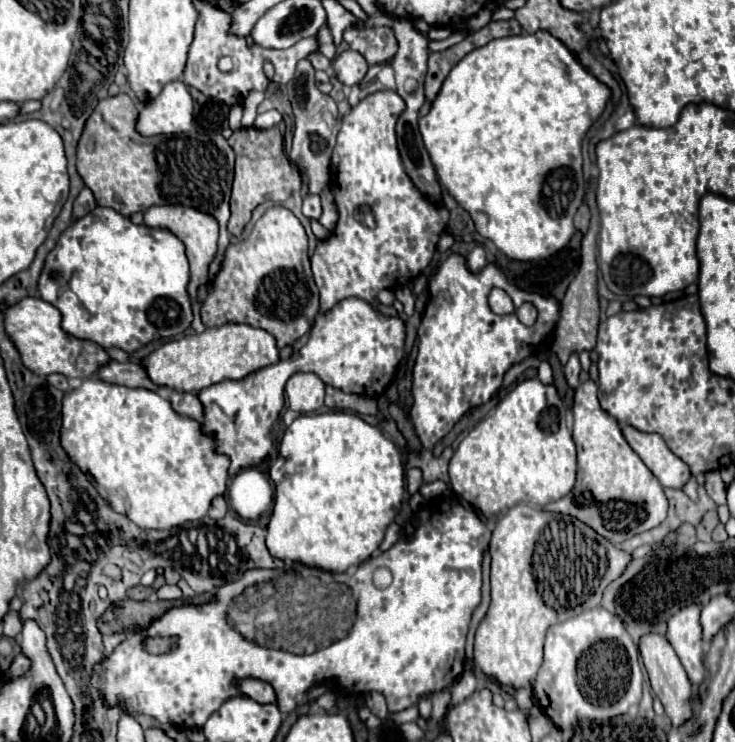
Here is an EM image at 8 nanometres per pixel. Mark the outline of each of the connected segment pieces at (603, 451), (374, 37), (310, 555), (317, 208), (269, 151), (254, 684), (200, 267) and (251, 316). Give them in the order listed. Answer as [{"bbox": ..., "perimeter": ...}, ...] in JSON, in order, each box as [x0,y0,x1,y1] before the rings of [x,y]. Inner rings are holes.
[{"bbox":[544,379,668,545],"perimeter":[[[592,379],[576,387],[572,407],[572,437],[578,449],[576,485],[568,495],[548,503],[544,509],[572,515],[592,527],[604,539],[610,539],[618,545],[638,533],[658,527],[666,519],[668,499],[658,479],[622,437],[616,419],[600,407],[596,391],[598,387]]]},{"bbox":[344,27,398,65],"perimeter":[[[386,27],[376,29],[346,29],[344,39],[348,41],[350,49],[358,51],[368,65],[386,63],[398,51],[398,41],[394,33]]]},{"bbox":[266,411,404,571],"perimeter":[[[328,411],[328,413],[312,413],[312,415],[300,415],[292,421],[292,425],[284,431],[284,437],[278,447],[278,457],[270,465],[270,479],[276,485],[276,501],[274,501],[274,511],[267,526],[266,545],[270,553],[278,559],[292,559],[304,565],[314,565],[324,571],[348,571],[362,561],[370,559],[370,555],[380,547],[386,527],[394,521],[400,503],[402,503],[402,493],[404,493],[404,465],[398,447],[394,441],[384,437],[380,427],[366,423],[362,417],[354,413],[344,413],[344,411]]]},{"bbox":[302,193,322,219],"perimeter":[[[308,193],[302,201],[302,213],[308,217],[308,219],[318,219],[322,215],[322,205],[320,205],[320,197],[318,195],[312,195]]]},{"bbox":[228,127,302,235],"perimeter":[[[242,127],[232,133],[228,139],[230,147],[236,153],[236,171],[234,171],[234,183],[232,183],[232,197],[230,197],[230,209],[232,217],[228,221],[228,231],[232,235],[240,235],[244,225],[250,221],[252,211],[264,203],[264,201],[286,201],[292,193],[300,191],[302,179],[300,171],[294,169],[294,165],[288,161],[284,147],[282,147],[282,135],[278,127],[272,129],[256,129],[256,127]]]},{"bbox":[238,679,276,705],"perimeter":[[[242,679],[238,685],[240,685],[240,691],[244,695],[248,695],[250,699],[254,699],[258,703],[274,703],[276,705],[274,689],[268,683],[258,681],[258,679]]]},{"bbox":[144,205,218,301],"perimeter":[[[158,205],[158,207],[150,207],[144,213],[144,225],[152,227],[152,229],[166,229],[172,235],[176,235],[184,247],[186,247],[186,257],[190,261],[190,283],[188,283],[188,295],[192,301],[196,301],[198,297],[198,287],[204,285],[208,281],[208,267],[216,257],[216,241],[218,241],[218,223],[214,217],[200,213],[192,207],[182,207],[182,205]]]},{"bbox":[200,207,320,349],"perimeter":[[[270,207],[244,241],[228,245],[222,267],[210,281],[210,291],[202,301],[200,315],[206,327],[246,323],[264,329],[274,335],[278,349],[284,349],[290,345],[286,337],[302,337],[310,331],[312,325],[308,317],[316,317],[320,309],[318,293],[314,288],[308,237],[302,223],[292,211]]]}]

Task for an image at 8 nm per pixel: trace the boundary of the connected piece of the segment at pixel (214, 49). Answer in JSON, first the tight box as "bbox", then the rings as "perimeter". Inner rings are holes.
{"bbox":[182,1,318,105],"perimeter":[[[196,1],[194,5],[196,5],[196,9],[198,9],[198,23],[196,23],[194,41],[192,41],[190,51],[188,51],[188,63],[186,63],[184,79],[182,79],[182,81],[184,81],[188,87],[194,87],[194,89],[202,91],[202,93],[208,95],[208,97],[222,99],[222,101],[228,103],[228,105],[238,105],[238,103],[242,103],[252,89],[256,89],[256,91],[266,91],[266,87],[268,87],[270,81],[268,81],[268,77],[266,77],[264,71],[262,71],[264,61],[272,61],[272,63],[274,63],[274,69],[276,69],[274,81],[278,81],[278,83],[288,83],[288,81],[294,77],[296,63],[298,63],[300,59],[304,59],[308,53],[318,51],[318,43],[316,43],[314,37],[302,39],[302,41],[298,41],[294,47],[282,49],[282,51],[264,49],[264,47],[258,47],[258,45],[248,47],[246,39],[234,37],[234,35],[228,33],[228,27],[230,27],[230,15],[228,15],[228,13],[224,13],[224,11],[218,9],[216,5],[204,5],[202,1]],[[224,55],[230,55],[232,61],[234,61],[234,69],[232,69],[230,73],[218,71],[218,59],[224,57]]]}

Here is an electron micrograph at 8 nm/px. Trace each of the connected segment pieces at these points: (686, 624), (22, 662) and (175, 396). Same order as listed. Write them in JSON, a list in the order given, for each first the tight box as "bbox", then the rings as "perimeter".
[{"bbox":[666,605,704,689],"perimeter":[[[688,605],[680,609],[668,621],[666,639],[680,657],[686,675],[696,689],[704,679],[702,665],[702,629],[700,629],[700,605]]]},{"bbox":[8,653,30,677],"perimeter":[[[18,653],[14,657],[8,673],[10,673],[10,677],[22,677],[22,675],[26,675],[26,671],[30,671],[30,659],[24,653]]]},{"bbox":[170,393,202,419],"perimeter":[[[170,393],[170,403],[176,413],[192,417],[192,419],[202,419],[202,403],[196,393]]]}]

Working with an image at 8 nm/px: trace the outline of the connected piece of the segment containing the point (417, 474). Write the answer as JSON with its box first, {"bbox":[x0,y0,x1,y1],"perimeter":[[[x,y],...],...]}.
{"bbox":[406,467,422,495],"perimeter":[[[418,467],[408,469],[406,471],[406,481],[408,481],[408,493],[414,495],[420,489],[420,485],[422,485],[422,471]]]}

